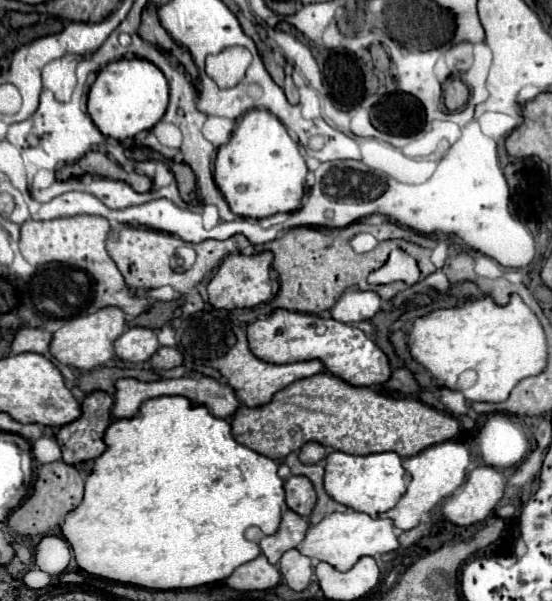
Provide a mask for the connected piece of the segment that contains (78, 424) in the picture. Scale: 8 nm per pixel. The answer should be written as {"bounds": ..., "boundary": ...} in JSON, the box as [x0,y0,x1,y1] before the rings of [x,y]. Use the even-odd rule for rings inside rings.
{"bounds":[55,391,113,465],"boundary":[[[93,391],[81,403],[81,417],[63,425],[63,427],[59,427],[59,431],[55,433],[55,439],[57,439],[57,443],[63,451],[63,461],[65,463],[77,465],[81,461],[93,461],[107,449],[107,445],[103,441],[103,435],[105,435],[105,429],[111,423],[111,405],[113,405],[111,395],[107,395],[103,391]]]}

